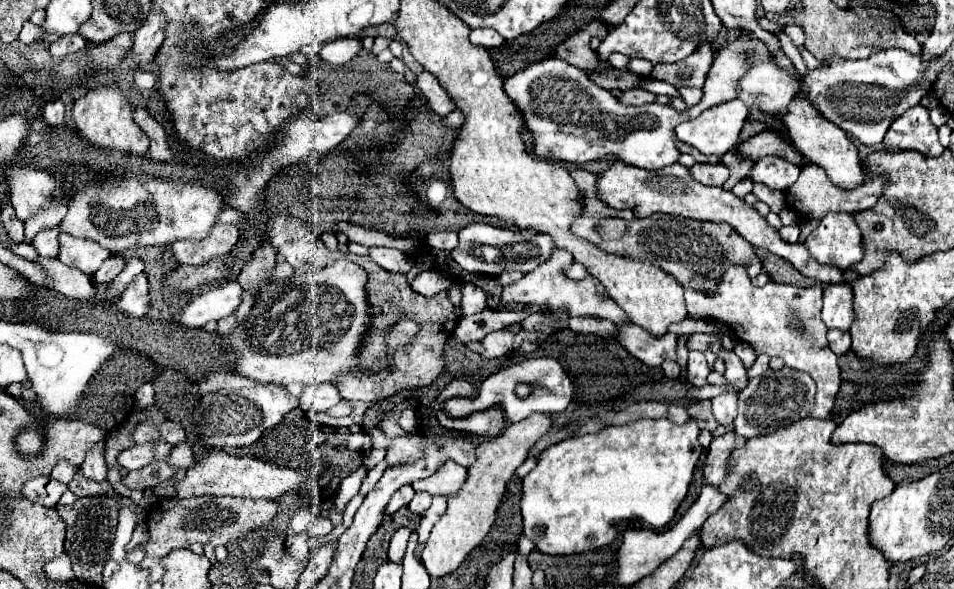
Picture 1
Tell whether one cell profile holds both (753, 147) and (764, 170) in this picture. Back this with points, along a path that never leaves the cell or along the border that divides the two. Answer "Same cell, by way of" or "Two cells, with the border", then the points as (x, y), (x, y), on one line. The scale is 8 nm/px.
Two cells, with the border (754, 164), (763, 160), (763, 157), (777, 156), (795, 165), (801, 165)

